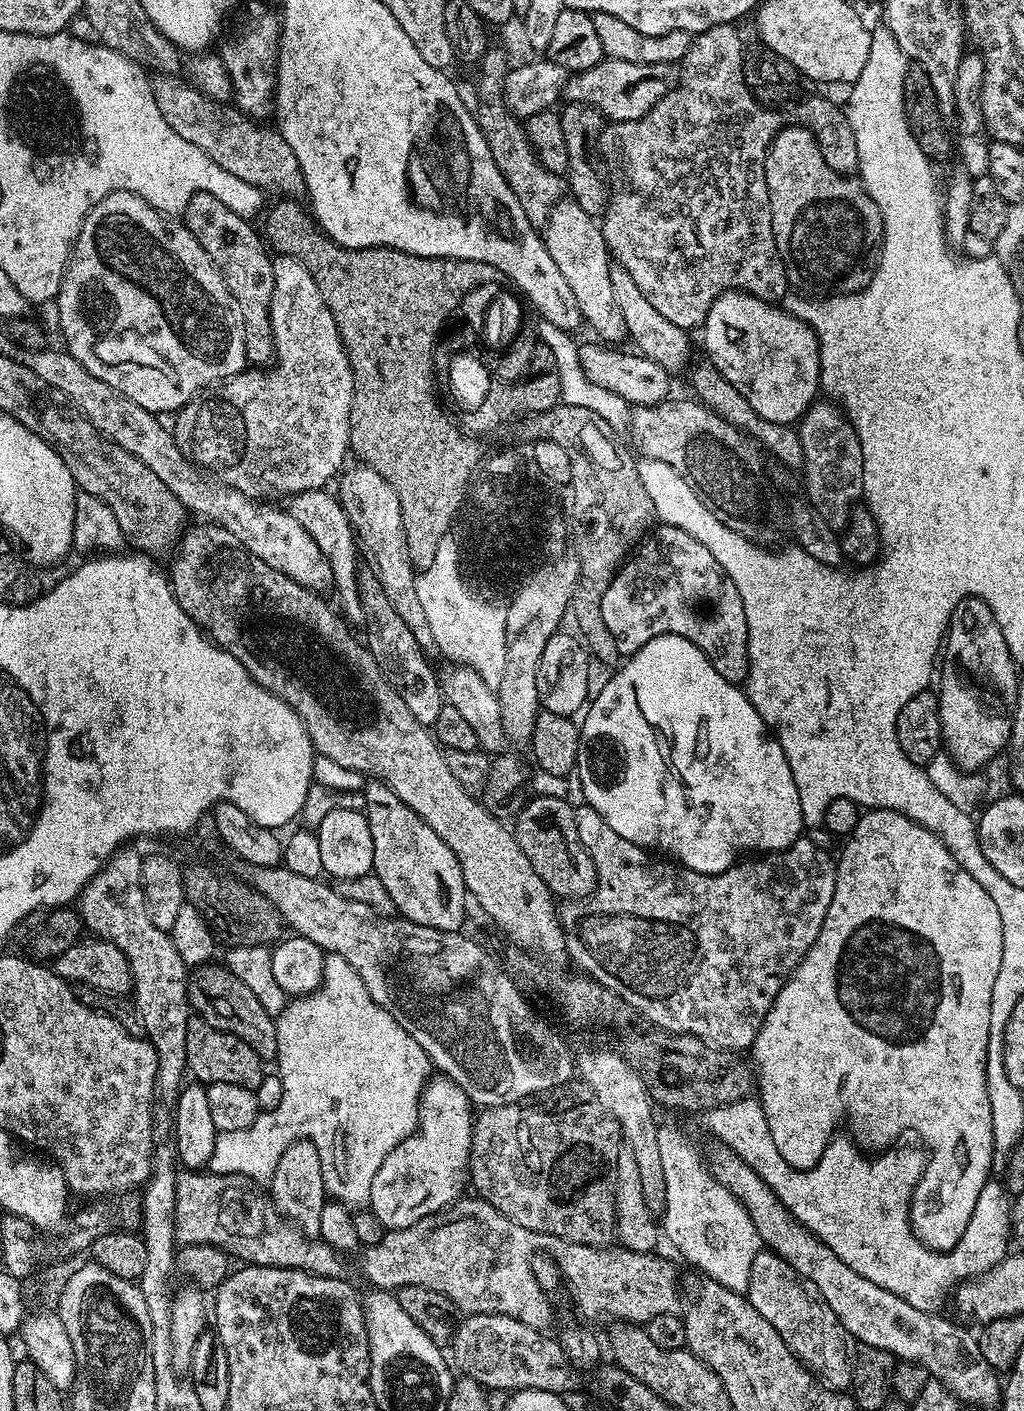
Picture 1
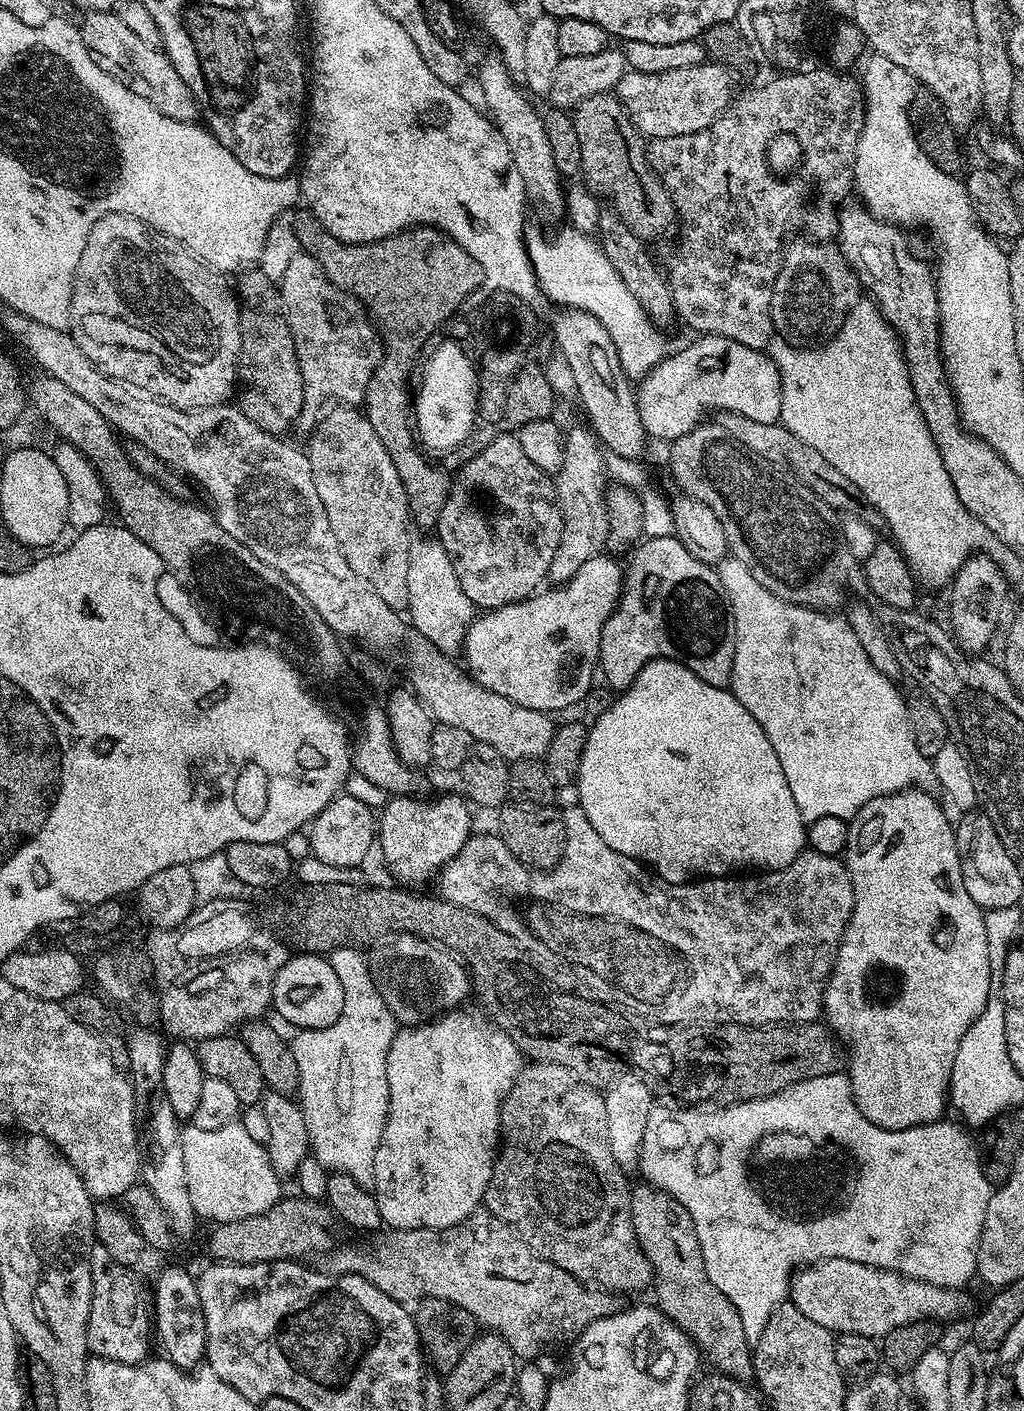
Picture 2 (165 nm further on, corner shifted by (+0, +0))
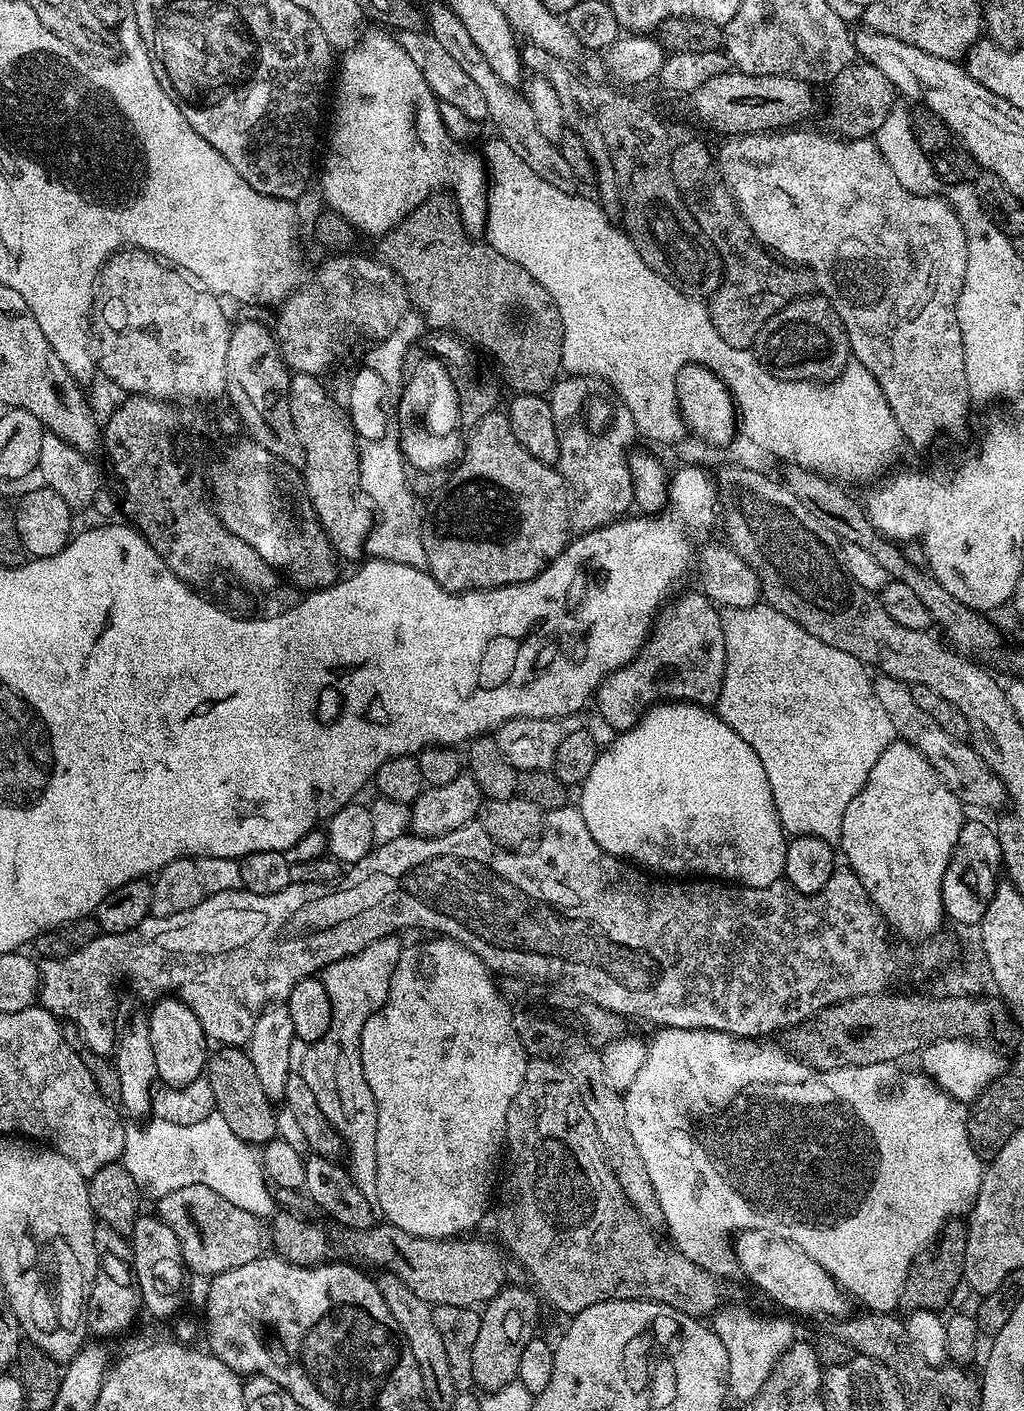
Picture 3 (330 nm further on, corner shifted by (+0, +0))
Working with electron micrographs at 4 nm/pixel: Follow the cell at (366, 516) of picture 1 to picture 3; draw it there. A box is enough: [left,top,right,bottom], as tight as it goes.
[288,371,374,561]

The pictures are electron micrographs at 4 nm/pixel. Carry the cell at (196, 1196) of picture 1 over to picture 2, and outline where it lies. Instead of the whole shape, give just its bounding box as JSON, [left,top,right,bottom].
[323,1210,618,1362]

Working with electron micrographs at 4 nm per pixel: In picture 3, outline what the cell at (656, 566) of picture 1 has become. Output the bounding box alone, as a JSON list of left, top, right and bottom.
[594,590,726,734]

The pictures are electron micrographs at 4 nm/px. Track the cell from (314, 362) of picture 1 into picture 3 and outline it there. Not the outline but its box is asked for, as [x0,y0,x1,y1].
[274,254,404,374]

